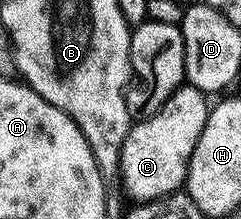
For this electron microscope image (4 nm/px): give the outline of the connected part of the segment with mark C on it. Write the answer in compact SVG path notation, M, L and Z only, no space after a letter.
M182 83L168 98L156 113L134 120L129 126L129 133L121 145L119 160L121 160L121 181L131 196L138 200L152 200L180 190L185 183L185 176L189 174L189 160L195 151L195 143L207 123L211 105L206 94L188 83Z

